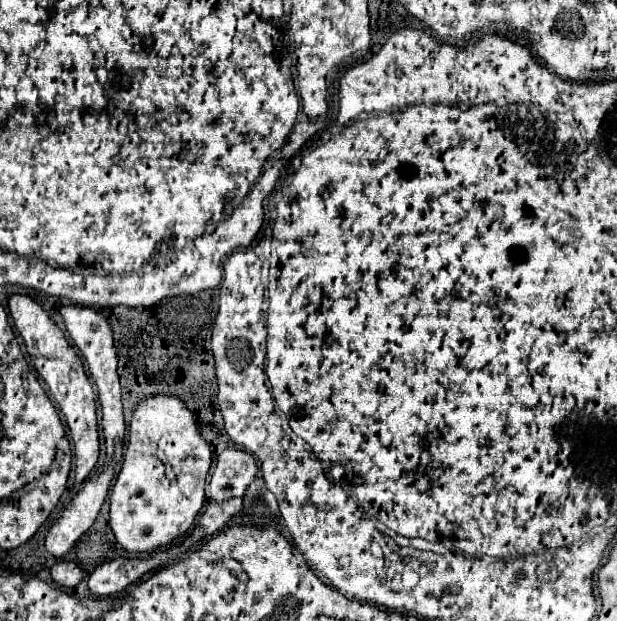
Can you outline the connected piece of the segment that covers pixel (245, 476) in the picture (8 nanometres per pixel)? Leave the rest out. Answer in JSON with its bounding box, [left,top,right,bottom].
[209,447,257,501]

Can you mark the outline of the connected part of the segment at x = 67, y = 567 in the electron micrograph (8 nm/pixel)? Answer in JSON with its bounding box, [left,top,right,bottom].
[51,559,83,589]

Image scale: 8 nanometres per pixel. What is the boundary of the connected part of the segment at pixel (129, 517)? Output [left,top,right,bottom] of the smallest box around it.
[109,395,211,553]

